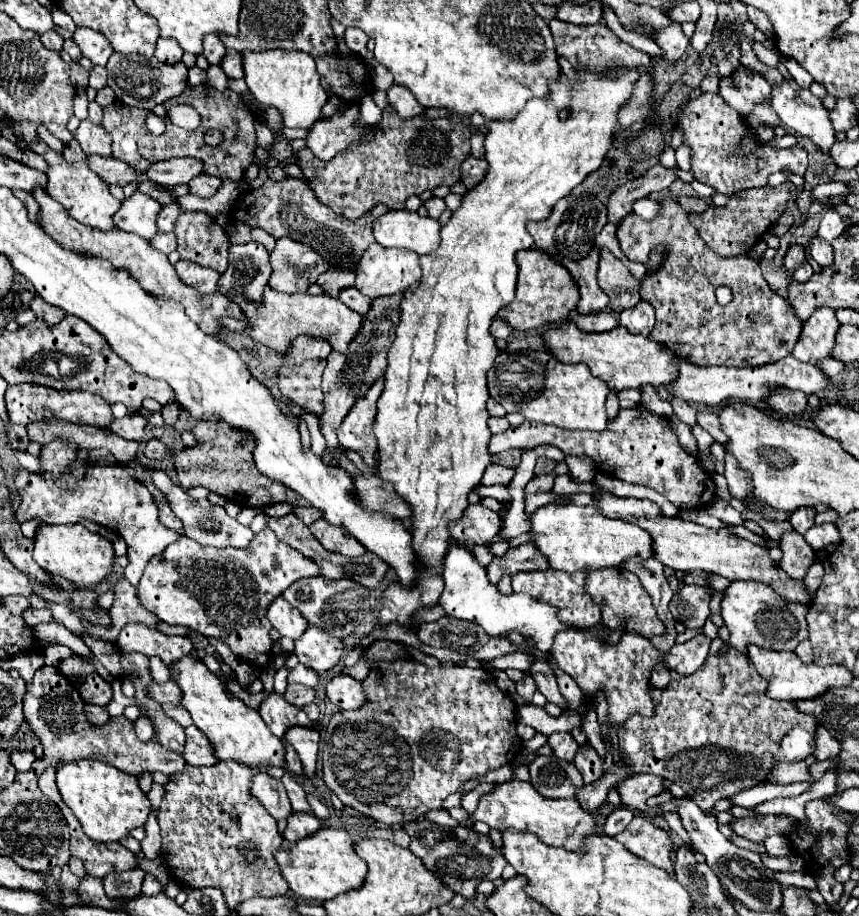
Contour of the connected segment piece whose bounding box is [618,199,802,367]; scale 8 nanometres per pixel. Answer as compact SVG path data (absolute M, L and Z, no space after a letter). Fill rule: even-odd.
M674 199L662 201L662 213L652 219L644 221L636 213L630 213L618 223L618 241L624 255L630 261L650 261L650 253L654 247L664 247L664 257L658 269L646 275L640 287L640 295L650 301L656 309L656 325L650 333L650 339L666 343L668 349L674 349L678 357L698 363L698 365L726 365L726 367L760 367L768 363L776 363L788 357L794 349L802 333L802 321L798 321L794 309L790 309L790 301L780 297L770 289L766 279L762 277L760 265L754 263L748 255L740 257L720 257L708 249L708 245L700 239L698 231L688 223L688 213L678 205ZM718 285L732 287L732 301L728 305L718 305L714 291Z

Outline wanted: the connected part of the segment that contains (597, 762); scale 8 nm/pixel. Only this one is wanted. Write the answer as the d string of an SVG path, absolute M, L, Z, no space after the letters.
M580 745L578 747L578 753L576 753L576 759L574 759L574 765L580 769L582 777L584 777L584 783L592 783L596 781L600 775L602 775L602 765L604 765L604 759L598 755L598 751L592 747L592 745Z

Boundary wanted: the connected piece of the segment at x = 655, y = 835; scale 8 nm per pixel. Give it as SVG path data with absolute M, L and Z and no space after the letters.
M634 815L632 823L614 839L620 841L628 851L650 861L652 865L664 867L670 875L674 875L674 861L670 857L674 851L674 841L666 829L654 825L648 817Z

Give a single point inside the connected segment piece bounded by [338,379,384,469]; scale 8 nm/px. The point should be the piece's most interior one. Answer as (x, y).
(355, 433)

